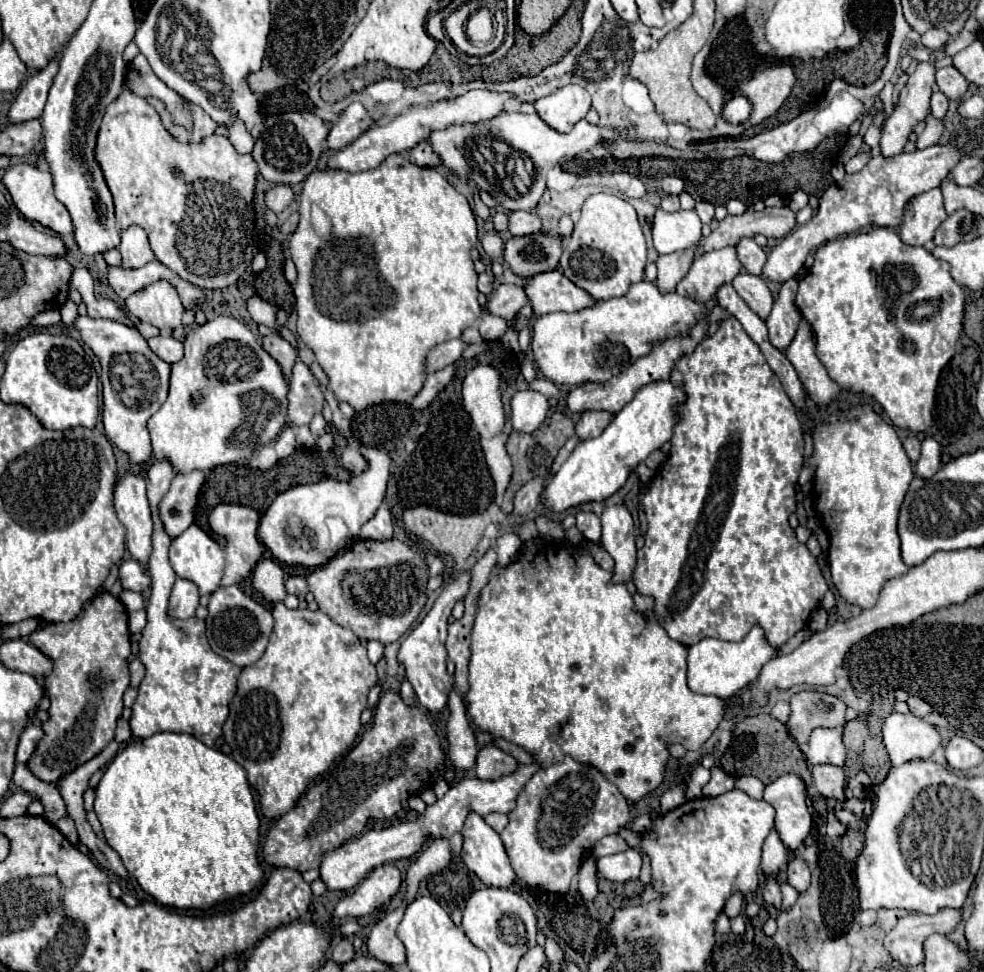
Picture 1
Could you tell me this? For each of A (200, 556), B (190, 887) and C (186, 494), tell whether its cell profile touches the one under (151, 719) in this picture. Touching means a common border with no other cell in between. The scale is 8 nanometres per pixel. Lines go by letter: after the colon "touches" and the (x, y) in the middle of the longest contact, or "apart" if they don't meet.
A: touches (170, 562)
B: touches (179, 732)
C: touches (157, 510)

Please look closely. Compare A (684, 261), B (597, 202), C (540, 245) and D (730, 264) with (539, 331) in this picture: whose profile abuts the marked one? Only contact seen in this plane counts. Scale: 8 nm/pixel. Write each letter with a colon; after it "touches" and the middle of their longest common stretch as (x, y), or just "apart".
A: touches (663, 293)
B: touches (621, 295)
C: apart
D: touches (689, 298)

